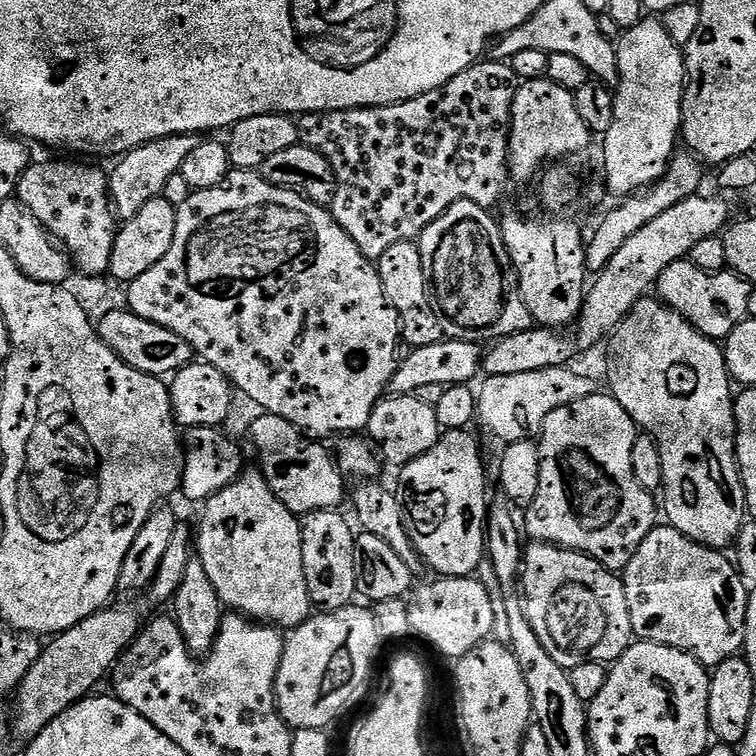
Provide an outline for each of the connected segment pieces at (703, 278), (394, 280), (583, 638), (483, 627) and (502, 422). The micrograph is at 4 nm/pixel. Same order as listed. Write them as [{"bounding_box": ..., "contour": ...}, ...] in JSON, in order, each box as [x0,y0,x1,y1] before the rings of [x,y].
[{"bounding_box":[658,258,754,342],"contour":[[[685,258],[666,266],[658,281],[658,296],[669,308],[682,314],[711,340],[723,342],[749,315],[748,303],[754,290],[742,276],[731,270],[707,272]]]},{"bounding_box":[378,240,446,348],"contour":[[[416,240],[394,242],[394,246],[390,246],[385,253],[381,254],[378,267],[384,293],[400,315],[400,335],[403,343],[412,348],[421,348],[422,346],[434,346],[434,342],[445,339],[446,332],[443,328],[445,325],[430,295],[430,281],[420,253],[419,243]]]},{"bounding_box":[522,542,634,666],"contour":[[[532,542],[527,545],[522,569],[523,595],[544,604],[547,639],[577,661],[597,660],[608,666],[634,643],[630,606],[623,579],[593,556],[573,552],[558,544]]]},{"bounding_box":[408,576,497,656],"contour":[[[449,576],[434,579],[420,589],[417,587],[408,600],[412,632],[420,635],[426,643],[433,644],[444,656],[465,656],[495,633],[492,631],[496,628],[497,605],[496,608],[492,605],[487,586],[477,578]]]},{"bounding_box":[478,366,598,442],"contour":[[[572,366],[530,370],[528,374],[490,376],[483,382],[485,384],[478,388],[478,420],[479,423],[484,423],[498,439],[504,440],[503,442],[533,439],[543,428],[546,418],[550,418],[550,414],[554,414],[554,410],[575,400],[580,400],[584,396],[595,396],[598,392],[595,382],[588,376],[579,376]]]}]

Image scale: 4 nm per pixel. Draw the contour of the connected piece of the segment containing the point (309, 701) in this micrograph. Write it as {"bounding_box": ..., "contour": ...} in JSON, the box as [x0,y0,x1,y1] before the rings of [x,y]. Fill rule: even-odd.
{"bounding_box":[276,602,382,729],"contour":[[[353,602],[347,608],[333,612],[321,611],[291,629],[286,640],[284,660],[280,663],[280,677],[276,680],[276,704],[281,716],[293,729],[331,729],[335,720],[342,719],[351,708],[356,708],[363,702],[364,695],[368,692],[368,683],[372,680],[372,663],[380,652],[382,637],[375,611],[371,607],[359,608],[358,605],[359,603]]]}

